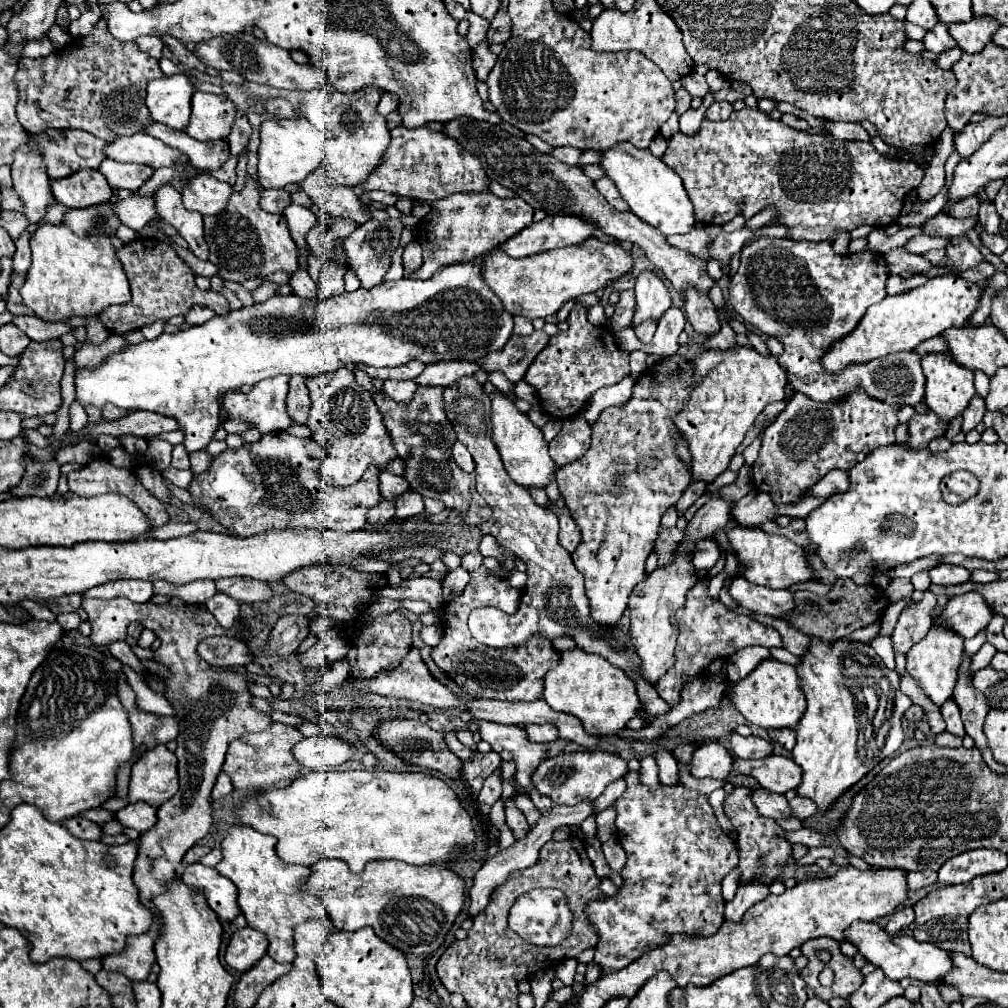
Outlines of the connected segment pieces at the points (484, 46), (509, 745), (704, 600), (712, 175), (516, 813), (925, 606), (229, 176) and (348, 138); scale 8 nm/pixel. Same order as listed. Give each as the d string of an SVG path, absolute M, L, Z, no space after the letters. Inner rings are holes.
M481 42L479 46L473 48L473 68L475 68L479 80L487 78L495 60L497 60L497 56L489 52L489 42Z
M475 720L477 732L481 740L489 742L493 750L501 754L503 760L513 760L517 764L517 782L523 788L529 789L529 797L541 813L551 810L553 802L544 795L541 795L531 782L531 774L537 768L537 764L545 758L547 746L543 744L531 744L527 740L527 734L519 726L503 726L487 720Z
M697 582L697 586L693 586L689 590L685 604L681 606L681 610L677 610L675 616L677 616L677 624L679 624L679 640L677 640L677 648L675 648L677 664L655 686L659 696L663 700L667 700L671 706L679 702L681 684L687 678L703 672L713 658L725 658L725 656L737 652L739 648L755 646L755 644L765 646L765 648L781 646L781 636L775 628L759 624L749 616L733 614L721 602L711 600L707 594L707 582Z
M743 108L739 112L733 112L729 120L725 122L713 122L713 120L707 120L703 118L701 122L701 128L697 134L693 136L687 136L683 132L677 132L669 138L669 146L663 154L663 160L667 162L667 166L671 166L683 180L683 186L693 202L693 210L695 210L695 218L699 222L705 222L705 224L725 224L727 220L733 220L737 214L741 214L745 220L749 220L751 216L755 216L757 212L761 212L765 206L769 204L775 204L777 210L779 210L779 218L781 218L781 224L789 226L791 228L791 236L793 240L813 240L813 242L819 242L819 240L833 240L833 234L837 230L853 230L861 224L869 224L869 226L877 226L877 228L885 228L889 224L893 224L899 214L901 214L901 208L903 208L903 202L905 202L905 196L911 188L919 188L925 172L921 166L917 166L915 162L907 162L907 160L899 160L899 158L887 158L883 154L879 154L871 142L861 142L861 140L837 140L829 134L825 134L823 130L819 132L817 128L811 128L809 132L801 132L801 130L793 130L789 126L785 126L783 122L779 120L773 120L769 114L761 112L759 108ZM739 200L745 200L745 206L743 210L737 208L737 202Z
M507 800L507 810L505 810L505 814L507 814L507 826L509 826L509 830L513 832L513 836L515 836L517 840L523 840L523 838L529 834L531 828L529 828L523 812L521 812L519 808L515 808L513 800Z
M925 592L921 602L915 602L913 606L907 606L901 612L899 622L897 622L893 636L891 636L895 654L906 655L909 646L919 642L927 634L931 620L933 620L935 606L937 606L937 596L933 596L931 592Z
M231 156L219 170L211 170L209 174L215 176L217 180L223 180L223 182L229 182L231 186L235 184L235 168L237 168L237 158Z
M373 86L345 96L341 92L329 92L307 114L309 120L327 136L323 166L327 168L327 174L335 184L355 186L359 182L365 182L367 174L371 174L377 162L381 162L381 154L389 144L389 130L385 126L385 118L375 110L379 98L381 90Z

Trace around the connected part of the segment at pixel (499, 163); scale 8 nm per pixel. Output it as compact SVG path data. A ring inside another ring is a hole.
M455 118L443 124L443 134L455 138L457 142L461 142L461 146L465 146L465 150L469 150L469 154L473 154L475 158L479 158L479 162L485 166L485 172L489 174L491 180L499 182L505 188L515 190L525 202L529 202L529 206L533 206L535 210L543 208L549 214L581 214L581 218L587 218L589 222L597 224L607 236L617 238L619 242L631 242L637 248L643 250L643 254L647 256L647 260L663 272L663 276L675 286L675 290L683 290L685 286L693 284L703 292L709 292L709 288L715 284L705 268L705 262L685 250L679 250L675 246L671 246L665 236L641 222L641 218L637 218L633 212L619 212L615 210L593 186L593 180L587 178L579 166L569 166L565 162L555 160L551 154L543 154L539 150L535 150L527 140L511 136L509 132L505 132L499 126L493 126L489 122L481 122L475 118Z

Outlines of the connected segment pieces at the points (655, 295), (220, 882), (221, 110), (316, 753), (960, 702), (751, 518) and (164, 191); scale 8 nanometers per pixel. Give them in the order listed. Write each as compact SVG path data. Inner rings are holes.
M641 272L637 276L635 284L635 316L633 316L633 328L637 328L645 320L661 320L661 316L671 306L671 296L667 292L667 286L655 272Z
M201 862L189 864L183 868L181 880L185 886L199 890L221 920L231 922L241 912L237 906L237 888L225 876L217 874L215 868Z
M195 92L193 114L185 128L185 134L201 142L227 138L233 120L235 120L235 104L227 96Z
M311 736L293 748L295 758L309 770L333 770L335 766L355 758L357 748L345 738Z
M963 656L963 662L961 662L963 666L959 670L959 680L953 692L953 700L961 710L961 720L965 724L967 734L975 740L975 748L985 750L987 738L983 734L983 720L989 712L989 704L985 702L985 698L981 698L981 694L977 694L977 690L969 682L969 662L971 658Z
M751 492L733 504L733 516L741 526L759 526L761 522L774 520L781 515L805 518L811 510L815 510L823 502L825 498L813 497L801 500L796 505L777 505L771 502L771 496L767 496L765 492Z
M163 184L155 192L155 208L157 208L157 216L169 222L171 226L175 226L177 232L187 240L189 250L199 260L207 260L209 248L203 238L203 216L199 212L189 212L183 206L181 192L169 184Z

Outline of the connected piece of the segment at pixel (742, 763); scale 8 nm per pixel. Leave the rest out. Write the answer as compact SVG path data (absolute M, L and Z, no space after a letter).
M767 756L759 760L743 760L735 758L729 778L751 774L765 790L775 794L785 794L787 790L793 790L801 784L801 766L795 764L793 758L787 756Z

